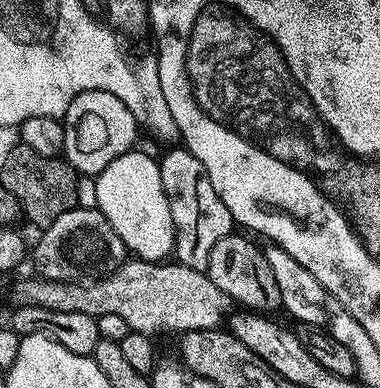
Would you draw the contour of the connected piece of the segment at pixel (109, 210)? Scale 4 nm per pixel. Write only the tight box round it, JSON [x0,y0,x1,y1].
[93,151,174,262]

